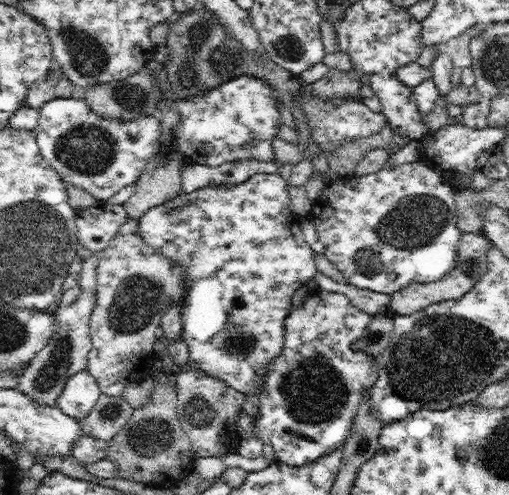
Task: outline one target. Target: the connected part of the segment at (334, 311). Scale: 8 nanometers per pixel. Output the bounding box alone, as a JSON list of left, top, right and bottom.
[253,288,378,467]

